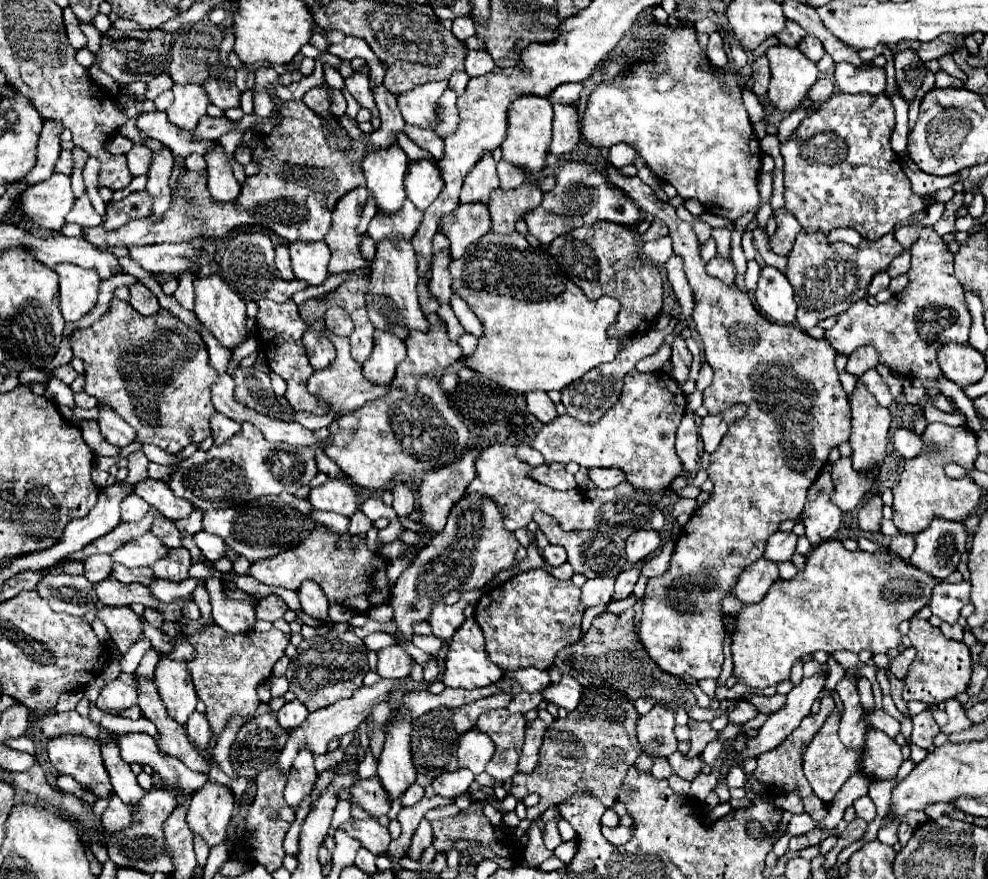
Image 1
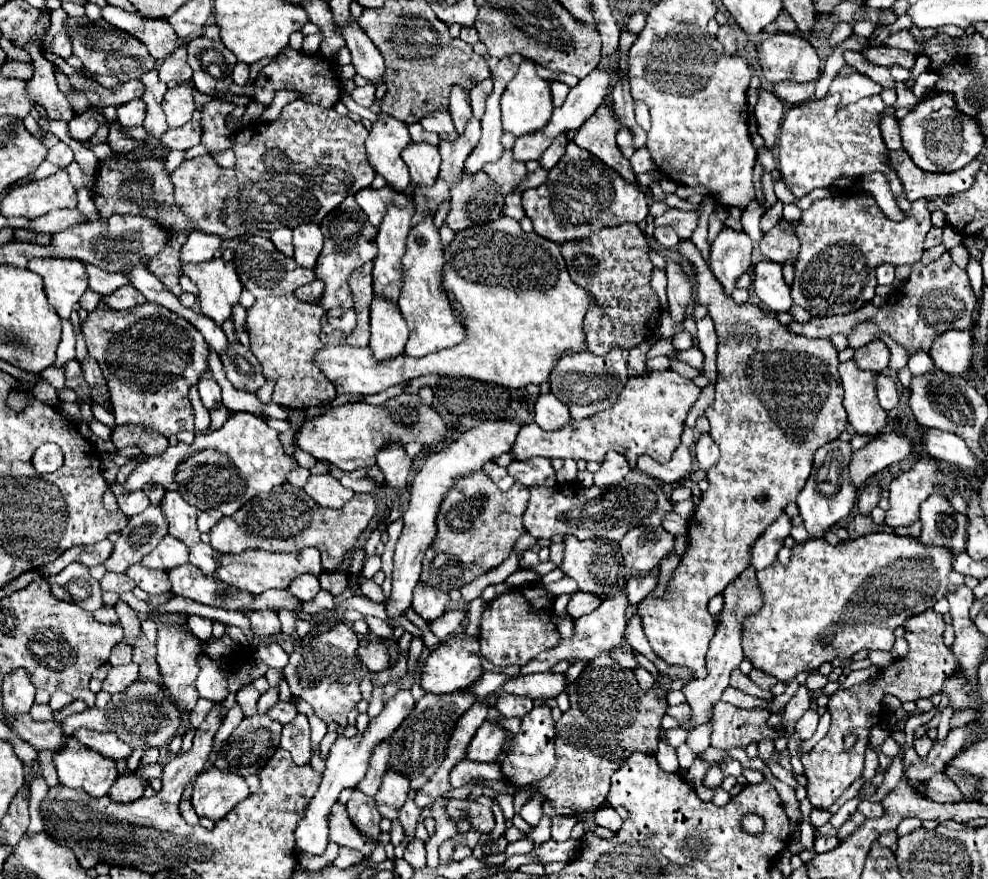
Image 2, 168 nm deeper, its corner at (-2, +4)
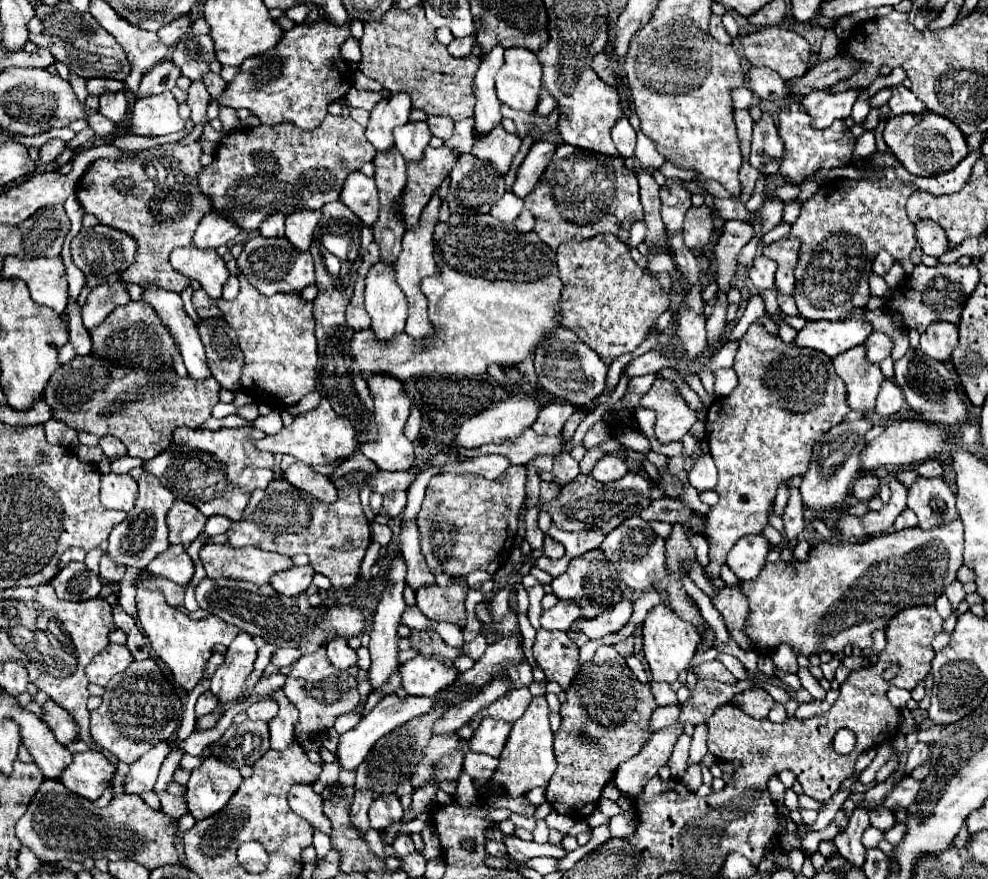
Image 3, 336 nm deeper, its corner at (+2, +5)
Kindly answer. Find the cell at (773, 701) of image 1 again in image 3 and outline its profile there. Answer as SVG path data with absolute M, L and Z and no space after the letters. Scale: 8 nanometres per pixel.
M717 660L703 662L703 664L695 666L693 672L695 672L697 678L715 678L715 680L719 680L719 682L727 682L727 684L735 684L735 682L737 682L735 676L733 676L723 664L719 664Z

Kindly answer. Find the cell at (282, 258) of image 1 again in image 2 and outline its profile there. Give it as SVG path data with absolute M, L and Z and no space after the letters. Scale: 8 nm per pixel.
M281 227L281 229L273 231L273 233L271 233L271 241L275 243L275 247L277 247L277 249L279 249L283 255L287 255L287 257L291 257L291 255L293 255L291 229L287 229L287 227Z

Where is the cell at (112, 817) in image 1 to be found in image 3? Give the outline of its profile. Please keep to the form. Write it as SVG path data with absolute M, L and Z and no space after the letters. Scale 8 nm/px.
M159 742L159 746L151 748L147 754L143 754L143 758L139 758L139 762L133 762L129 774L125 776L125 792L129 792L129 794L151 792L157 782L159 768L161 768L163 760L169 756L169 752L171 752L169 744Z

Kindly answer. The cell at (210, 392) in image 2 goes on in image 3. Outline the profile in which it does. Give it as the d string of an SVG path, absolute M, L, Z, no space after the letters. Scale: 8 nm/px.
M147 284L141 288L143 288L141 300L147 302L159 314L163 326L167 326L167 330L171 330L171 336L175 338L175 342L179 346L179 352L185 360L189 376L199 378L199 380L209 378L211 372L205 362L205 350L199 340L197 326L187 316L181 296L177 292L165 290L155 284Z

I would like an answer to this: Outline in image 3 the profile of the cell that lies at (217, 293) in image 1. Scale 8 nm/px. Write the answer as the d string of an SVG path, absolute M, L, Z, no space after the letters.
M195 244L181 246L171 252L169 260L177 272L199 280L211 298L221 296L221 288L229 278L229 270L215 250L199 250Z

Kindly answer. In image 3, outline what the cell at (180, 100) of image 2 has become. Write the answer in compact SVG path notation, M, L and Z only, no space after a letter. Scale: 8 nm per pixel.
M171 92L135 100L123 130L135 136L163 136L181 132L185 128L185 120L177 114L177 106L179 104Z

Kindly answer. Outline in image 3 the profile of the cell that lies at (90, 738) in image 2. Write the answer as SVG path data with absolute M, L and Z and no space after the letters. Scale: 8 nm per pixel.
M47 700L41 708L43 708L41 720L51 728L51 732L55 734L55 738L61 744L69 744L77 738L77 726L67 710L63 710L61 706L57 706L51 700Z

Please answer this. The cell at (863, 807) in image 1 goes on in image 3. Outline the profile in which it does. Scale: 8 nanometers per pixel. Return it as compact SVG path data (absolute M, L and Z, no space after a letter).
M875 808L875 810L869 810L869 816L871 816L871 826L875 826L879 830L889 830L889 828L893 828L897 824L893 810Z

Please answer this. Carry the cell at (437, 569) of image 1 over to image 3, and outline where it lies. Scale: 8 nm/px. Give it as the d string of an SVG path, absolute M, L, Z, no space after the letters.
M511 466L497 480L487 480L477 474L437 474L429 480L417 526L421 532L421 552L433 574L447 572L449 576L465 576L473 570L495 574L509 560L517 534L517 512L525 498L525 476L525 466Z

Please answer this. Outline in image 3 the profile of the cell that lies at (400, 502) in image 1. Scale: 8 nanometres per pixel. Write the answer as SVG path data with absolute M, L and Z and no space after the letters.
M379 372L379 374L375 374L367 380L367 386L371 390L373 400L375 400L375 422L377 422L377 428L379 428L379 436L377 436L375 442L361 444L359 450L369 460L373 460L379 470L387 470L387 472L409 470L415 464L415 450L413 450L413 444L403 434L403 426L405 426L409 412L411 412L411 400L403 392L403 382L397 380L391 374Z

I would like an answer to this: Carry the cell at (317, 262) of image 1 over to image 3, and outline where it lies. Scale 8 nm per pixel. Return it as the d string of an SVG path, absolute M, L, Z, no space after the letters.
M297 210L285 218L285 238L299 250L309 250L313 230L321 220L321 210Z

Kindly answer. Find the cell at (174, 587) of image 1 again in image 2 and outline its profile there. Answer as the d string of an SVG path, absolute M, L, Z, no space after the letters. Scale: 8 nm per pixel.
M307 547L295 553L271 553L261 549L249 549L237 555L221 555L221 567L215 571L215 579L223 579L223 583L227 583L229 587L257 595L267 589L287 589L291 581L303 573L311 573L317 577L325 573L321 567L321 555L315 547Z

